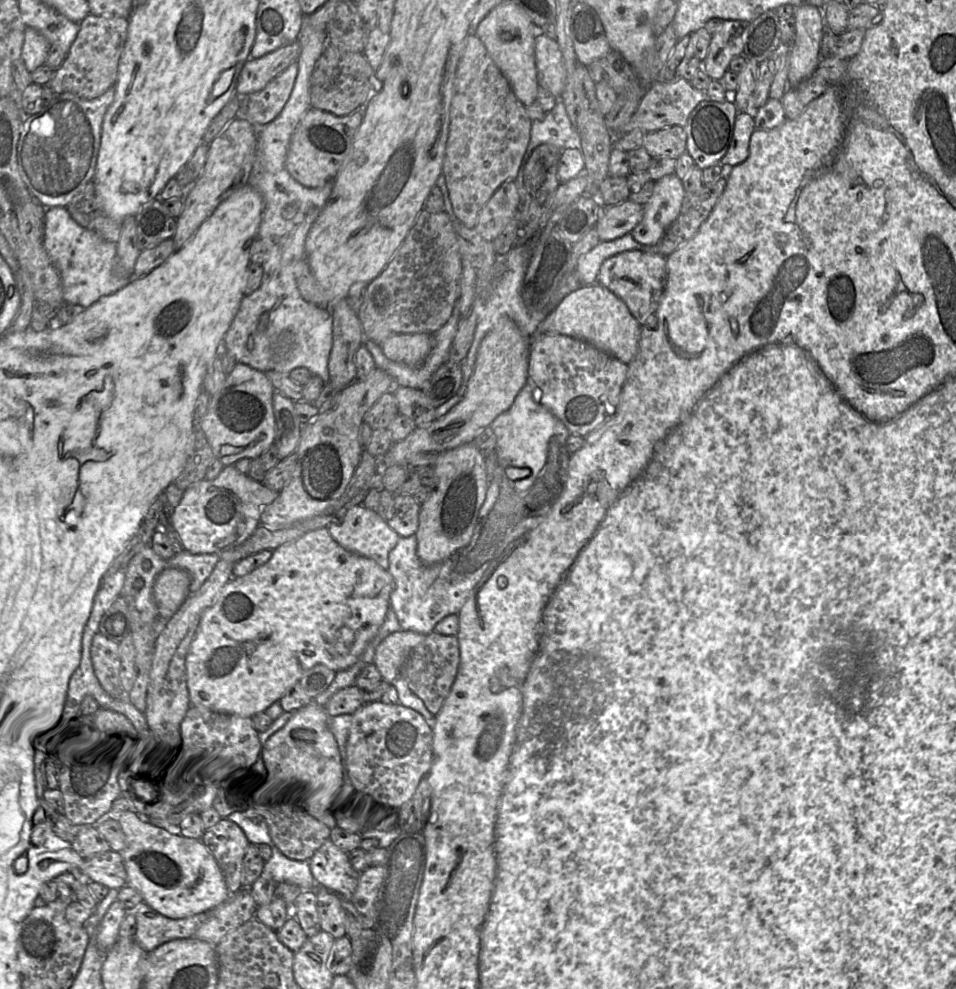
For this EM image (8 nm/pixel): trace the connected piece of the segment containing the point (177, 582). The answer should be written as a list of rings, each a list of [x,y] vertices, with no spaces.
[[[166,568],[156,577],[153,597],[159,617],[168,621],[190,595],[190,576],[177,568]]]

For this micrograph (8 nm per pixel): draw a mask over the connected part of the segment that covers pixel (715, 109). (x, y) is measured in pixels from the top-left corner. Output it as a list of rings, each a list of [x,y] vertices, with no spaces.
[[[728,96],[725,101],[705,100],[699,103],[688,117],[683,127],[687,136],[686,152],[693,158],[697,167],[704,170],[720,163],[731,142],[734,123],[739,111]]]

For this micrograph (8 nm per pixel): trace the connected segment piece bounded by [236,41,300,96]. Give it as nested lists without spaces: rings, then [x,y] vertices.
[[[295,41],[260,58],[249,58],[240,71],[236,95],[261,91],[291,63],[296,62],[299,54],[300,44]]]

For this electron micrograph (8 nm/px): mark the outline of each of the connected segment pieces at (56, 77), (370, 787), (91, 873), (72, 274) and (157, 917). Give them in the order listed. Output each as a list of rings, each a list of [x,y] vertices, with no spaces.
[[[89,14],[80,22],[80,28],[63,64],[54,70],[49,82],[55,94],[70,92],[92,100],[115,87],[118,66],[128,37],[129,19],[116,16]]]
[[[380,701],[365,703],[355,713],[352,714],[349,734],[346,744],[346,760],[345,760],[345,783],[347,789],[352,797],[355,797],[365,802],[371,809],[378,809],[385,811],[389,814],[396,814],[401,808],[403,808],[414,795],[421,779],[426,777],[433,761],[432,751],[432,729],[428,726],[425,719],[421,714],[415,710],[405,707],[400,704],[387,705]]]
[[[110,850],[84,858],[82,873],[89,881],[101,883],[109,889],[119,891],[127,885],[127,872],[121,852]]]
[[[67,207],[48,208],[43,218],[43,244],[59,272],[64,303],[87,308],[101,297],[111,295],[128,285],[131,278],[115,274],[116,245],[98,233],[80,226]]]
[[[145,902],[128,910],[137,922],[134,940],[145,951],[150,952],[175,939],[193,937],[200,925],[208,918],[203,912],[188,918],[171,919],[163,916]]]

